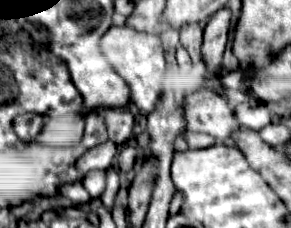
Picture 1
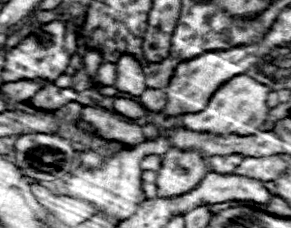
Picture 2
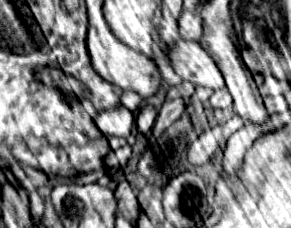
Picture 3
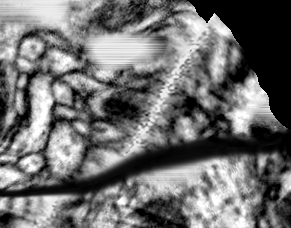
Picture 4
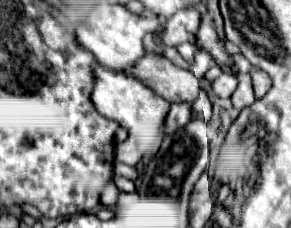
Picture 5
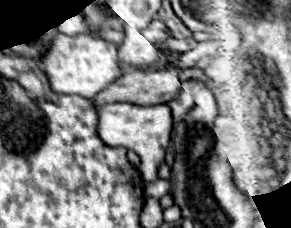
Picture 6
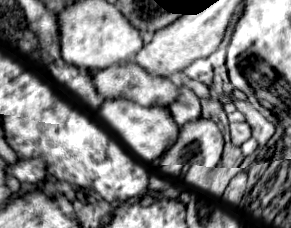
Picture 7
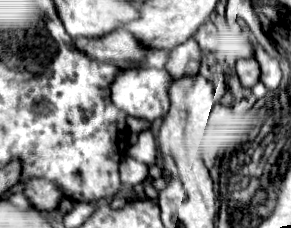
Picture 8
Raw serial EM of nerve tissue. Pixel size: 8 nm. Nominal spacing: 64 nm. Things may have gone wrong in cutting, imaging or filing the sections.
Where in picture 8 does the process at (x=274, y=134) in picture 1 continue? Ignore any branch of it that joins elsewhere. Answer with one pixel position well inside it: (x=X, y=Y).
(x=271, y=71)

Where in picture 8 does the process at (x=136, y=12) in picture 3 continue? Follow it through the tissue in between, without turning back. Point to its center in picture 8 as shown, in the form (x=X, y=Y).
(x=84, y=7)

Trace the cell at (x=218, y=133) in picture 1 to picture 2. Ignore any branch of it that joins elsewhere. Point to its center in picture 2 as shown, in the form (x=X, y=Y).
(x=179, y=172)

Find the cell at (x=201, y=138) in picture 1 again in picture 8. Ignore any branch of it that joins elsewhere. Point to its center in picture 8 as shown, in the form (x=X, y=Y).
(x=249, y=72)

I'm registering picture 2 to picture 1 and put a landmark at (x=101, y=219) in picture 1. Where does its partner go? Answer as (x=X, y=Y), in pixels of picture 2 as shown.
(x=71, y=75)

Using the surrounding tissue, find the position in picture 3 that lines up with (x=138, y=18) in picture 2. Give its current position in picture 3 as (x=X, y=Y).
(x=49, y=102)

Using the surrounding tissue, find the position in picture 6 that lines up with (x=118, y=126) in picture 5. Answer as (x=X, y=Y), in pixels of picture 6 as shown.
(x=127, y=148)

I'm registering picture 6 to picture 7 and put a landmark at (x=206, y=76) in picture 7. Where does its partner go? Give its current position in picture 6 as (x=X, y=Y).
(x=167, y=35)

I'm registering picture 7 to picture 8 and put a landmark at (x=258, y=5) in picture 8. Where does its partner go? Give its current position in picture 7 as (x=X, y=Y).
(x=259, y=80)

